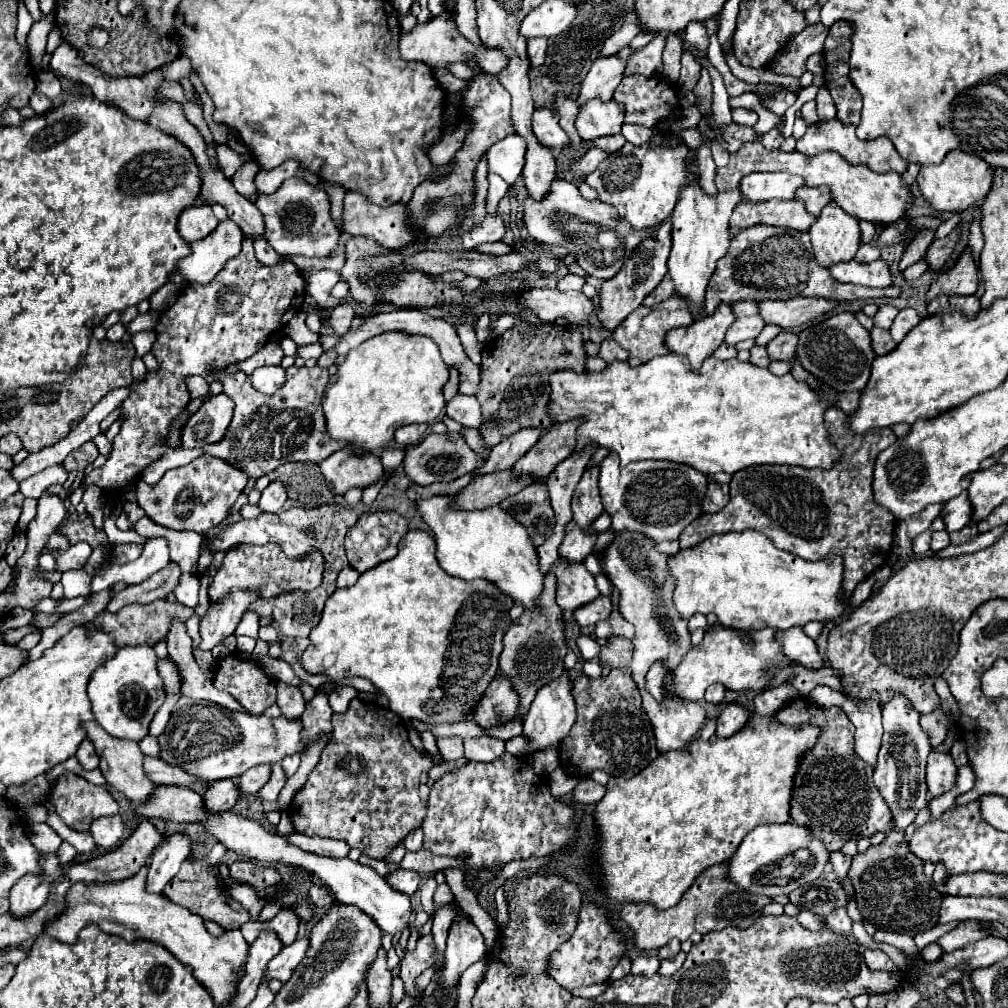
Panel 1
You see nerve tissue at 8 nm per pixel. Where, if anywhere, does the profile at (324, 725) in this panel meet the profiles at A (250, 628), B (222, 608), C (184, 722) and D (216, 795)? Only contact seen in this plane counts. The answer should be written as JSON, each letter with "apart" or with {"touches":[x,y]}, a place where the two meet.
{"A":"apart","B":"apart","C":{"touches":[301,732]},"D":"apart"}

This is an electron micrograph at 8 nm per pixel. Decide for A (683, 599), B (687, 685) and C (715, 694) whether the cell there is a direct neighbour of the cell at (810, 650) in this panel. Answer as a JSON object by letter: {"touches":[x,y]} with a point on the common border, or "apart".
{"A":{"touches":[790,628]},"B":{"touches":[783,650]},"C":"apart"}

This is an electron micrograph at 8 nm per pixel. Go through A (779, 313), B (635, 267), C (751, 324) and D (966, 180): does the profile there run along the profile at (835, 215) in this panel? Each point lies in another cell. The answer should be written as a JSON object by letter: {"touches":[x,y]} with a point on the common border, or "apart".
{"A":"apart","B":"apart","C":"apart","D":"apart"}

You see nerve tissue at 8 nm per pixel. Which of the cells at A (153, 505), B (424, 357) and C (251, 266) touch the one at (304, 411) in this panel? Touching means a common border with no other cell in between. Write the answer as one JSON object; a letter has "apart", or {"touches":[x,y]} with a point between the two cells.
{"A":{"touches":[195,460]},"B":{"touches":[325,417]},"C":{"touches":[158,459]}}

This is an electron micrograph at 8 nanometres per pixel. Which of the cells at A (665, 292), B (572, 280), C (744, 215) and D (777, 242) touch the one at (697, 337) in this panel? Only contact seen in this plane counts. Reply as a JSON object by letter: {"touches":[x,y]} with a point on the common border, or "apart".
{"A":"apart","B":"apart","C":"apart","D":{"touches":[716,309]}}

